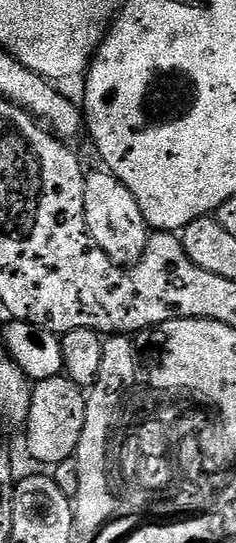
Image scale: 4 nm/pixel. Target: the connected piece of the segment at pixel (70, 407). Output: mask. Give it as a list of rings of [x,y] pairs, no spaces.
[[[63,374],[36,383],[30,389],[25,425],[27,452],[33,459],[54,466],[76,455],[85,421],[86,400],[84,389]]]

